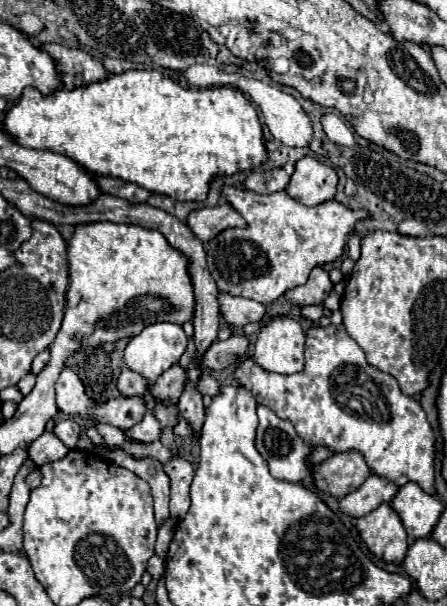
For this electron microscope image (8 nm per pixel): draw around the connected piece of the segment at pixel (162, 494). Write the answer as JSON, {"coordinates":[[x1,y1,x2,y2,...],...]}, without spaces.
{"coordinates":[[112,449,108,453,108,459,128,471,132,471,134,475,138,475,140,479,144,479,150,489,152,489,152,497,154,497,154,515,156,515,156,523,158,527,168,519,168,499,170,499,170,481,168,475,162,471,162,463,156,459,134,459,128,453,120,451,120,449]]}

